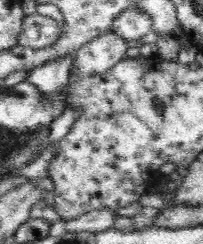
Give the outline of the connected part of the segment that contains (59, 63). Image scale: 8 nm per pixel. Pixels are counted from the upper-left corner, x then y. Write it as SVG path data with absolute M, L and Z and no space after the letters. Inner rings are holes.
M66 53L41 64L28 72L25 80L30 80L40 91L52 95L58 89L64 88L69 83L70 72L76 54Z

